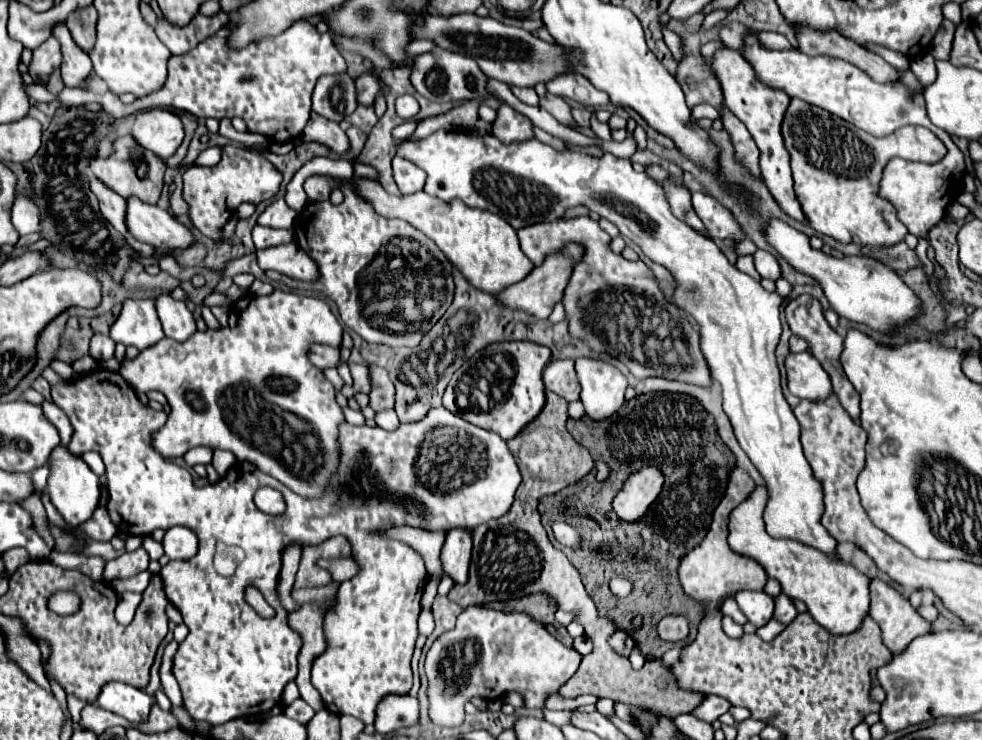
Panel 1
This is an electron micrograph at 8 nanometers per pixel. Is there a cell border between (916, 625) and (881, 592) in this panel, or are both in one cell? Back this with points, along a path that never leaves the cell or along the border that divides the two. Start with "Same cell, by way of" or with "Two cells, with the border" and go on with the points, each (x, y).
Same cell, by way of (898, 613)

